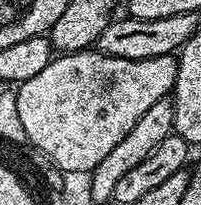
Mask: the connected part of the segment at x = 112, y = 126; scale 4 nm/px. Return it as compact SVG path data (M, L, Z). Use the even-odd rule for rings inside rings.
M94 48L81 50L75 54L59 53L57 56L51 57L48 68L36 72L36 76L32 76L32 80L23 82L17 87L16 108L20 108L20 124L26 133L26 142L67 175L82 173L85 175L94 170L96 164L100 164L100 160L104 160L104 156L108 156L108 152L112 152L112 148L116 148L116 144L120 144L120 140L124 140L124 136L128 136L128 132L132 132L132 128L140 121L140 116L144 116L144 112L148 112L148 108L152 108L152 104L156 104L156 100L167 97L173 91L177 75L178 60L174 54L148 56L148 60L124 60L120 56L108 56Z

